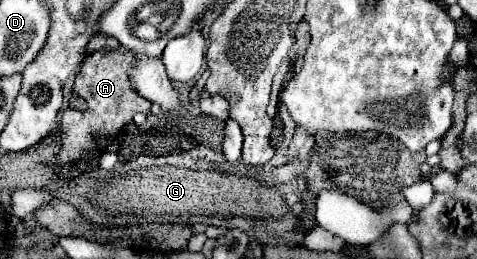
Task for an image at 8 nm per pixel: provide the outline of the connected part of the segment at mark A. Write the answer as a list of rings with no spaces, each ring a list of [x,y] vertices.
[[[118,46],[114,50],[100,50],[94,54],[88,54],[76,74],[74,80],[74,94],[84,98],[88,102],[88,108],[84,111],[66,108],[62,110],[62,120],[58,126],[58,134],[62,140],[60,152],[54,160],[56,168],[62,168],[62,164],[80,162],[86,156],[100,154],[108,145],[108,138],[116,137],[126,124],[132,122],[132,116],[136,112],[150,112],[150,102],[142,98],[140,94],[134,94],[130,86],[128,70],[136,64],[134,54],[126,50],[124,46]]]

